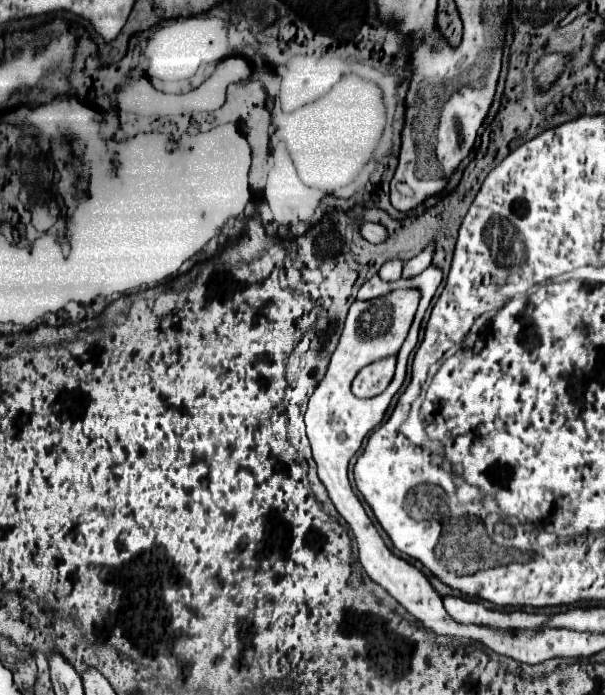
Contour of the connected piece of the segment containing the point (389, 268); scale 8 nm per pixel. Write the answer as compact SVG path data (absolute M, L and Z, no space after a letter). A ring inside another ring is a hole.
M400 260L386 262L386 264L380 268L378 276L380 276L384 282L394 282L394 280L398 280L398 278L402 276L402 262L400 262Z

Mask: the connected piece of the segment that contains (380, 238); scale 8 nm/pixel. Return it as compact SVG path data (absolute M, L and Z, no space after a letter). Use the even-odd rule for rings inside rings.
M366 222L364 226L362 226L362 236L368 240L368 242L372 242L372 244L380 244L380 242L386 242L386 238L388 238L388 230L382 226L382 224L372 224L372 222Z

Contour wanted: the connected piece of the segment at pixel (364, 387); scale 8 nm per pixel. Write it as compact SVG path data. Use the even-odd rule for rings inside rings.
M390 356L362 368L352 382L352 394L356 398L374 398L382 394L394 376L394 366L396 356Z

